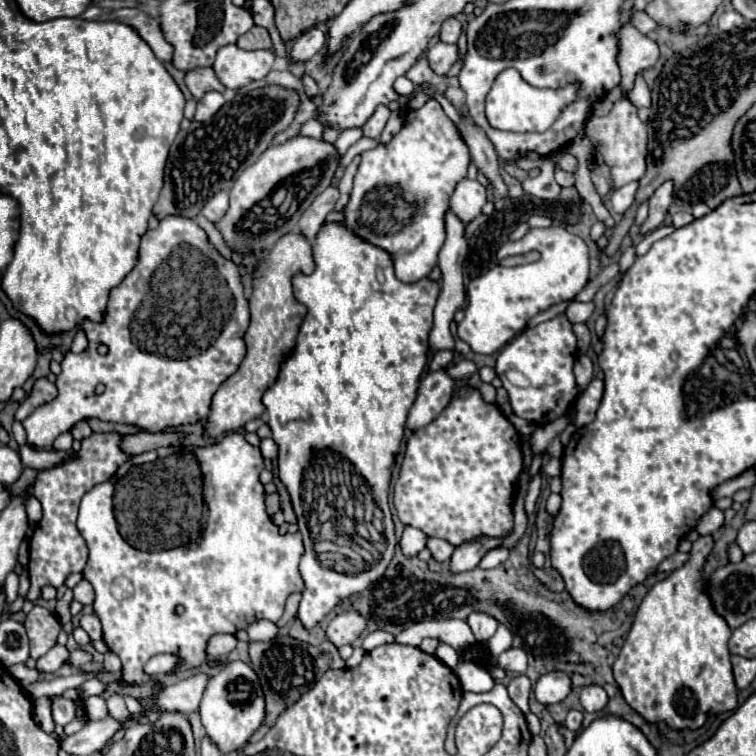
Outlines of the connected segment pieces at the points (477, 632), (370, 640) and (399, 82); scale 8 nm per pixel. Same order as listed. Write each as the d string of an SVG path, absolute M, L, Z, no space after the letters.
M471 613L467 623L469 623L477 641L487 641L497 631L497 621L493 617L489 617L487 613Z
M377 629L377 631L371 631L371 633L363 639L363 649L365 649L365 651L371 651L371 649L383 645L383 643L393 643L393 641L395 641L395 635Z
M397 77L397 79L395 79L395 83L393 83L393 89L397 91L397 95L409 97L409 95L415 91L415 85L413 85L407 77Z

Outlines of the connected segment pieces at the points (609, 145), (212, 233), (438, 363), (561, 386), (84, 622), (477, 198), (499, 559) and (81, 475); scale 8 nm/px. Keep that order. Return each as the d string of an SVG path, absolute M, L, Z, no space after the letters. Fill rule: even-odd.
M621 99L615 103L609 115L595 117L587 121L587 135L593 147L605 159L605 165L611 169L611 189L619 189L631 181L639 181L645 175L645 155L647 155L647 127L637 117L637 109L627 101Z
M200 216L196 218L200 227L206 231L209 241L213 246L221 253L221 255L227 259L231 260L232 251L225 245L222 235L219 233L215 225L208 221L205 217Z
M437 351L437 353L431 357L429 371L439 371L439 369L445 369L451 361L453 361L453 353L451 353L451 351Z
M565 313L539 323L533 329L525 329L515 337L509 345L503 347L503 351L497 357L495 371L497 376L507 377L515 387L537 387L543 391L543 401L531 403L531 419L557 419L567 413L579 393L575 377L573 377L573 363L578 355L577 338L569 319ZM554 413L554 414L547 414Z
M83 615L81 617L81 627L87 631L87 635L91 637L91 641L101 639L101 621L97 619L97 615Z
M463 179L451 197L451 211L463 223L469 223L481 215L485 203L487 203L487 189L479 181Z
M497 547L497 549L491 549L479 563L481 569L493 569L497 565L501 565L505 559L509 557L509 549L503 549L503 547Z
M93 433L81 441L81 451L77 453L77 459L39 471L31 493L39 499L43 507L43 517L37 523L35 533L29 541L31 589L27 593L27 599L39 599L41 587L61 587L69 573L83 571L87 561L87 545L75 525L79 501L91 487L109 481L113 473L127 461L127 455L119 449L119 441L119 433Z

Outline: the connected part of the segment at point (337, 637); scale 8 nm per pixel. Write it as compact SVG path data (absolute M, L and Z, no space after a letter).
M343 611L327 627L327 639L337 647L353 643L367 627L367 619L357 611Z

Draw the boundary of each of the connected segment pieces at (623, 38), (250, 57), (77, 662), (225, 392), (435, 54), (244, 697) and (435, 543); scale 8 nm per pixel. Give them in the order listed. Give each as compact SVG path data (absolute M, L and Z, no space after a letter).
M631 23L623 25L619 31L619 55L617 63L621 69L621 87L629 91L633 87L633 79L639 71L655 65L659 59L659 47L649 37L639 33Z
M231 43L217 51L213 69L227 89L241 89L251 81L263 79L271 71L273 61L275 61L273 51L265 49L245 51Z
M77 649L77 651L73 651L69 657L67 657L67 665L73 665L73 667L81 667L81 665L85 665L85 663L89 663L91 661L91 655L89 653L85 653L85 651L81 651L81 649Z
M287 233L275 243L269 255L265 255L265 261L261 261L249 273L249 279L245 281L249 307L251 307L251 323L245 333L247 353L239 369L229 379L225 379L225 383L221 383L221 387L213 395L209 405L209 417L205 419L203 425L205 437L217 439L223 433L235 431L243 427L247 421L261 417L265 413L265 405L261 403L261 397L267 391L267 387L275 383L283 357L293 349L297 329L307 313L307 309L293 297L291 277L297 271L311 273L313 269L315 269L315 261L311 253L311 243L301 233Z
M437 41L433 47L429 47L427 57L429 57L429 65L435 73L447 75L451 65L459 59L459 49L457 49L457 45Z
M231 661L225 669L209 679L209 685L199 705L199 713L207 737L217 745L223 755L243 749L249 743L251 735L265 721L265 697L257 673L243 661Z
M431 537L431 539L427 539L427 549L431 551L431 555L433 555L435 561L447 561L453 555L455 547L449 541L445 541L445 539Z

